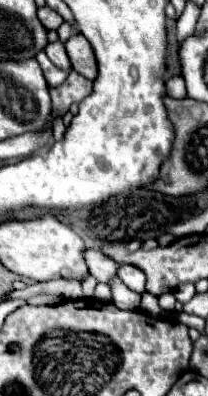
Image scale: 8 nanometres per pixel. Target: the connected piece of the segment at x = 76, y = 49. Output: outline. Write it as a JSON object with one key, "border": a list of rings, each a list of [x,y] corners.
{"border":[[[73,33],[73,35],[65,41],[65,49],[67,49],[67,55],[71,57],[73,69],[93,81],[93,77],[95,77],[95,73],[97,73],[97,71],[95,71],[95,69],[97,69],[97,63],[95,63],[93,49],[91,49],[89,41],[85,41],[85,37],[83,37],[81,33]]]}

